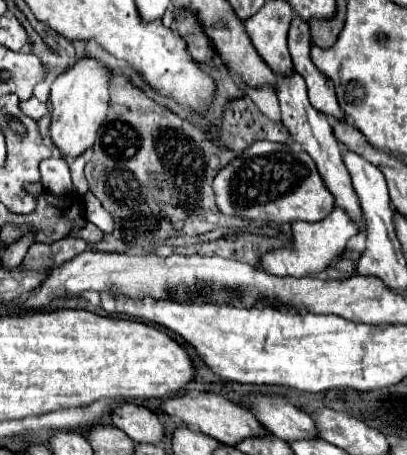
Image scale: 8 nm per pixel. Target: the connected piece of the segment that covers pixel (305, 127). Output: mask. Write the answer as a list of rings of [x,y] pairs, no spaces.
[[[294,73],[292,77],[280,77],[278,81],[278,87],[276,87],[276,95],[280,99],[280,109],[282,109],[282,123],[284,127],[290,131],[290,135],[294,137],[294,141],[298,145],[302,145],[302,149],[314,159],[324,183],[328,185],[330,193],[336,197],[336,207],[344,209],[360,227],[366,227],[364,225],[364,217],[362,217],[362,209],[360,209],[360,203],[358,203],[358,197],[352,189],[352,181],[348,177],[348,171],[344,167],[344,161],[342,161],[342,153],[340,153],[340,143],[336,141],[336,137],[332,135],[332,127],[326,119],[324,113],[318,113],[310,101],[308,101],[308,93],[306,93],[306,85],[304,85],[304,79]]]

